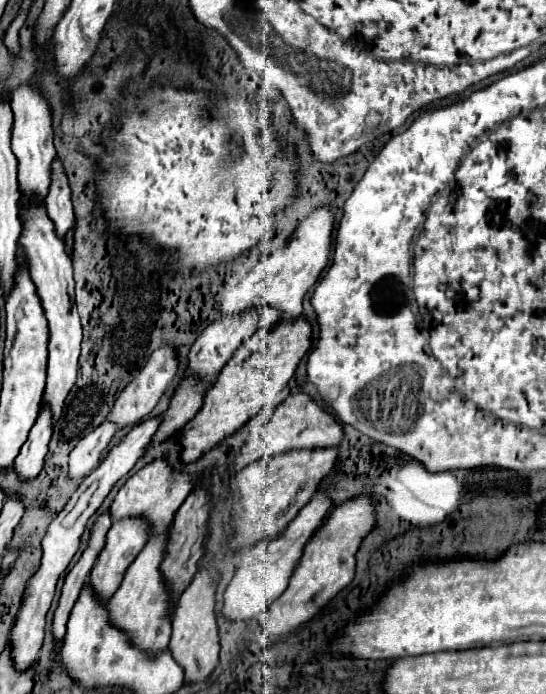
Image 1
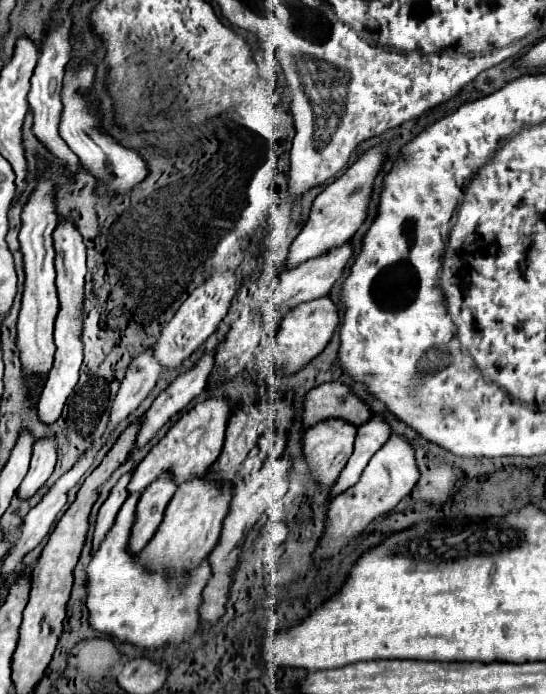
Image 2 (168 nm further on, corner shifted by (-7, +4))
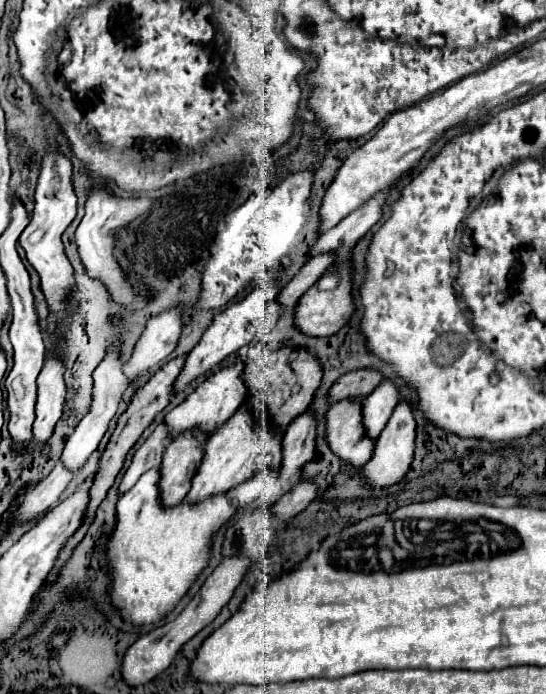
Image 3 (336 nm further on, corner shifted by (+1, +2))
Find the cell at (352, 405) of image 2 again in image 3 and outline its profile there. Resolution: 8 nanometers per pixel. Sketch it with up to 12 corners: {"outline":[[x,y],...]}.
{"outline":[[359,369],[339,377],[329,389],[329,403],[365,399],[381,375]]}

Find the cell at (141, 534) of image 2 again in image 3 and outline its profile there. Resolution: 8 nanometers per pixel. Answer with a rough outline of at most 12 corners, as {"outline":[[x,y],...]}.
{"outline":[[203,435],[173,439],[159,465],[159,501],[175,507],[203,457]]}

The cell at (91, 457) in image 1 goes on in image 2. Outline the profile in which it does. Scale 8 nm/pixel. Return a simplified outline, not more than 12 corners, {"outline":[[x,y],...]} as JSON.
{"outline":[[153,347],[131,361],[113,401],[109,429],[155,387],[163,367]]}

